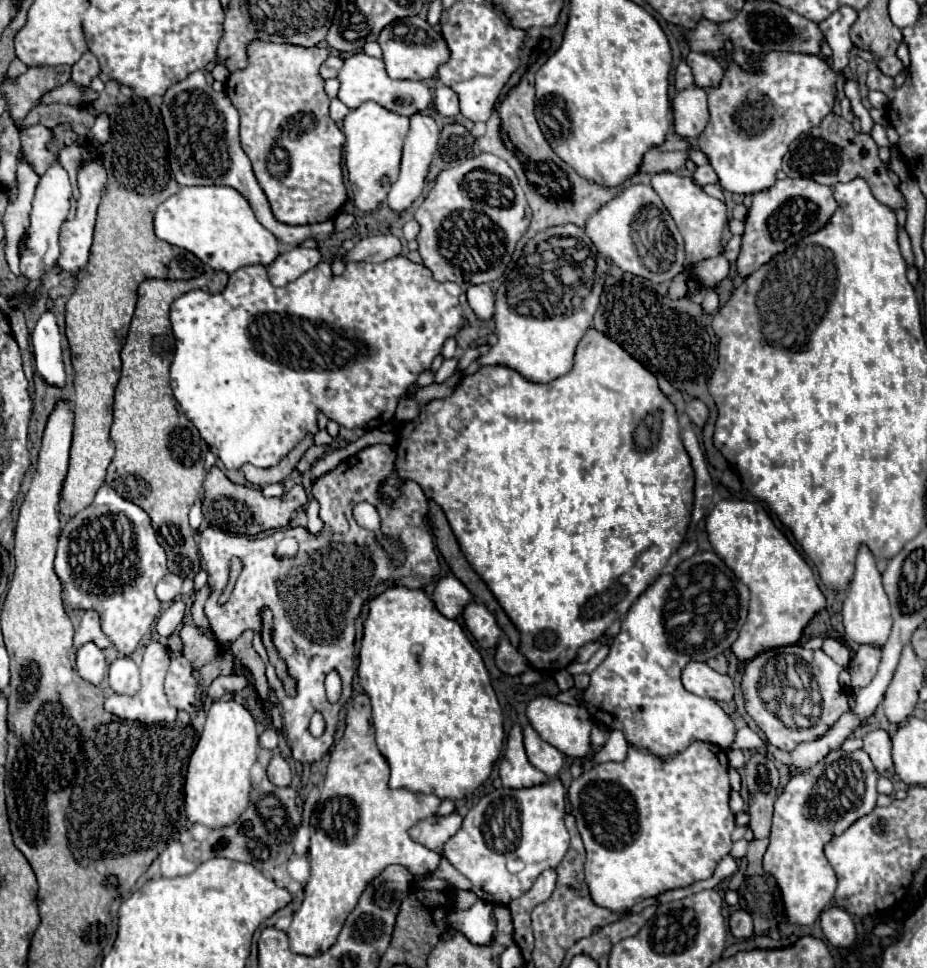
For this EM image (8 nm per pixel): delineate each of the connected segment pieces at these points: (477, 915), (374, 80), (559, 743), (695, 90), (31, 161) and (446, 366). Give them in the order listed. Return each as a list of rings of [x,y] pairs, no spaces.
[[[477,900],[477,904],[469,910],[449,912],[447,926],[465,934],[465,938],[471,944],[487,946],[487,944],[493,942],[493,936],[495,936],[495,930],[497,930],[497,926],[491,918],[491,912],[493,912],[493,906],[489,902]]]
[[[363,52],[353,54],[351,58],[345,60],[343,68],[337,74],[339,80],[339,92],[337,98],[349,106],[351,110],[361,106],[363,102],[377,102],[381,106],[385,106],[387,110],[393,110],[395,114],[401,116],[413,116],[415,112],[425,112],[431,104],[431,92],[423,82],[411,82],[411,80],[393,80],[385,74],[385,64],[381,62],[381,58],[371,58]]]
[[[537,696],[527,704],[527,718],[531,722],[531,726],[535,728],[535,732],[549,742],[551,746],[555,746],[557,750],[561,750],[563,754],[571,756],[571,758],[585,758],[591,752],[591,744],[589,744],[589,734],[591,734],[591,718],[587,718],[585,710],[581,706],[571,706],[571,704],[563,704],[551,696]]]
[[[691,86],[677,92],[673,100],[673,116],[675,116],[673,126],[679,136],[697,138],[709,122],[707,92],[699,86]]]
[[[43,124],[35,126],[23,126],[19,128],[21,136],[21,158],[27,162],[39,176],[45,174],[45,170],[57,162],[57,154],[49,150],[49,144],[53,142],[51,128],[45,128]]]
[[[457,358],[444,360],[441,368],[436,372],[434,382],[443,383],[446,381],[456,371],[457,364]]]

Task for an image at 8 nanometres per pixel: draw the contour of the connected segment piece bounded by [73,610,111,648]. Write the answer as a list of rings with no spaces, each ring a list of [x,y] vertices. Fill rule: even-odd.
[[[87,610],[81,618],[81,624],[75,632],[75,648],[87,644],[87,642],[93,642],[97,644],[99,648],[109,648],[111,642],[109,638],[105,638],[103,630],[101,630],[101,624],[99,624],[99,614],[95,610]]]

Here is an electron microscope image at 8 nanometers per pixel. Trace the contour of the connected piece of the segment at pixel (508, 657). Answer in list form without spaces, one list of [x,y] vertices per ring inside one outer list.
[[[507,638],[499,640],[499,644],[497,644],[495,664],[497,664],[497,668],[499,668],[501,672],[513,674],[513,676],[523,674],[523,672],[529,668],[527,662],[525,662],[525,658],[517,652],[515,646],[511,646],[511,642],[509,642]]]

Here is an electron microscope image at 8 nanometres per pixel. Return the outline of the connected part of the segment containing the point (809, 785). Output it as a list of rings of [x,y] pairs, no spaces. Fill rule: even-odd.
[[[833,750],[821,762],[817,762],[817,766],[809,770],[809,782],[789,782],[785,790],[779,794],[779,798],[775,800],[771,840],[763,856],[763,868],[769,874],[773,874],[781,886],[781,894],[785,898],[785,914],[789,922],[813,924],[833,900],[837,888],[837,876],[823,854],[823,846],[831,838],[843,834],[855,820],[873,812],[877,802],[877,780],[879,780],[879,772],[875,770],[865,750],[855,750],[855,752]]]

